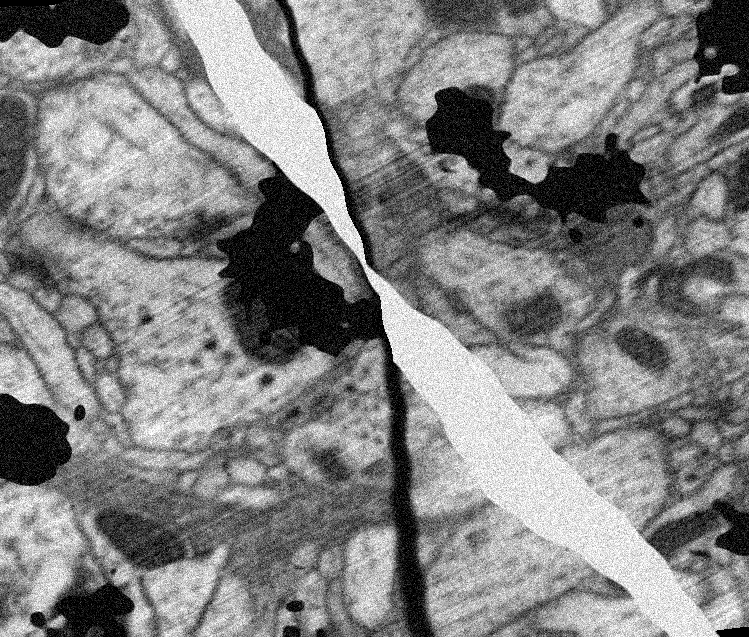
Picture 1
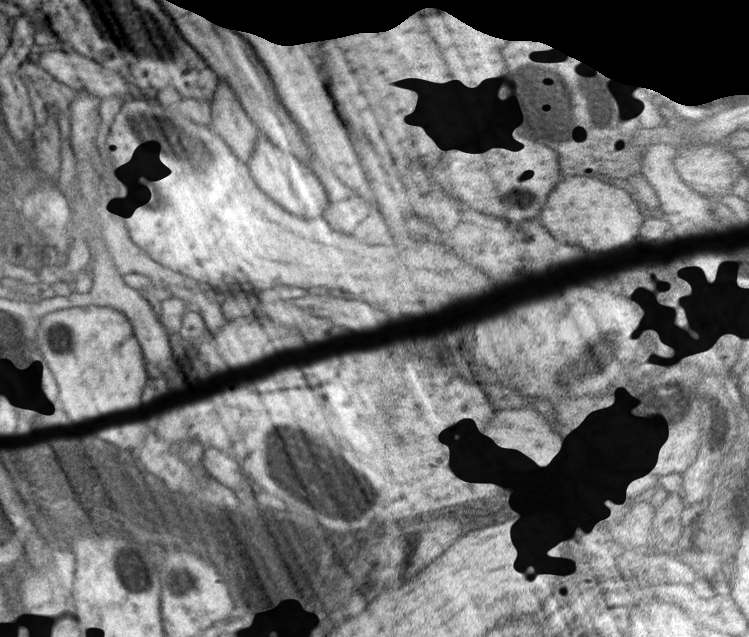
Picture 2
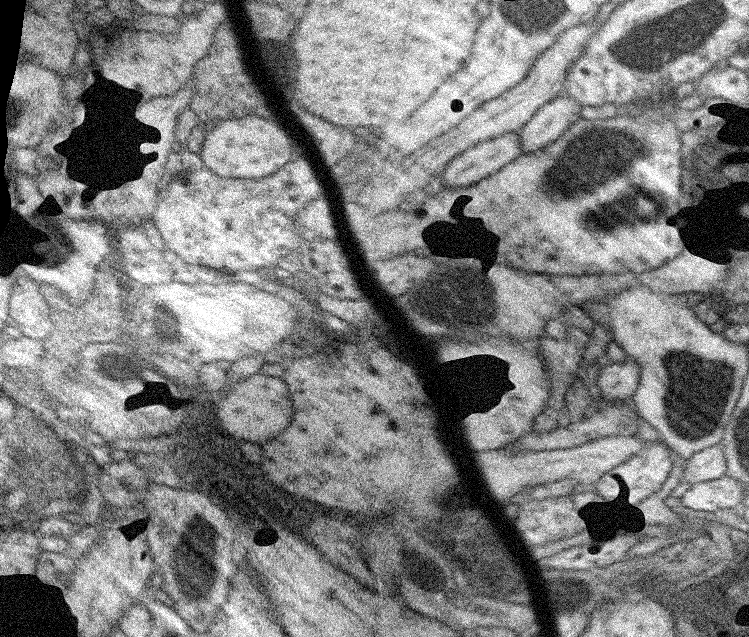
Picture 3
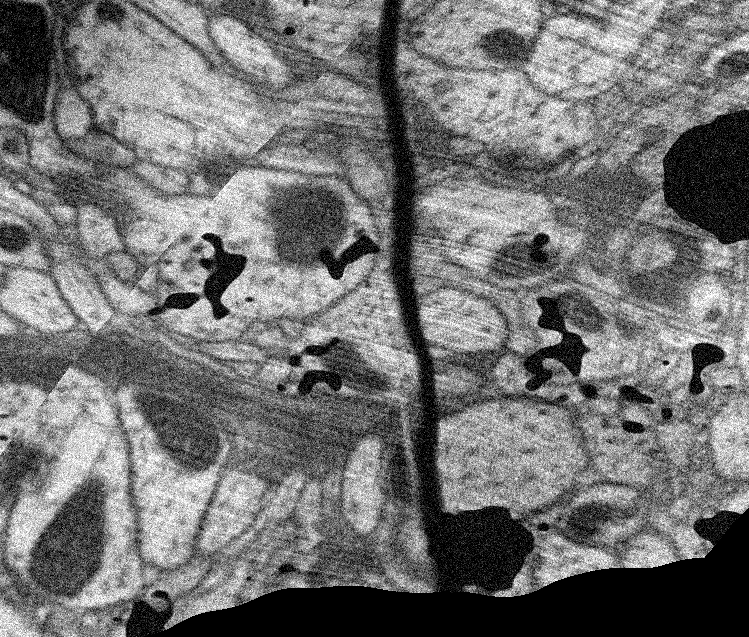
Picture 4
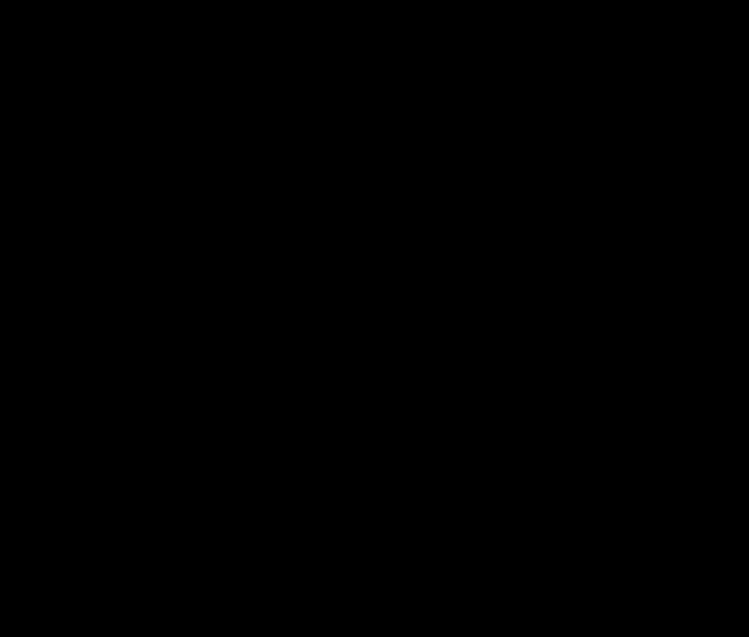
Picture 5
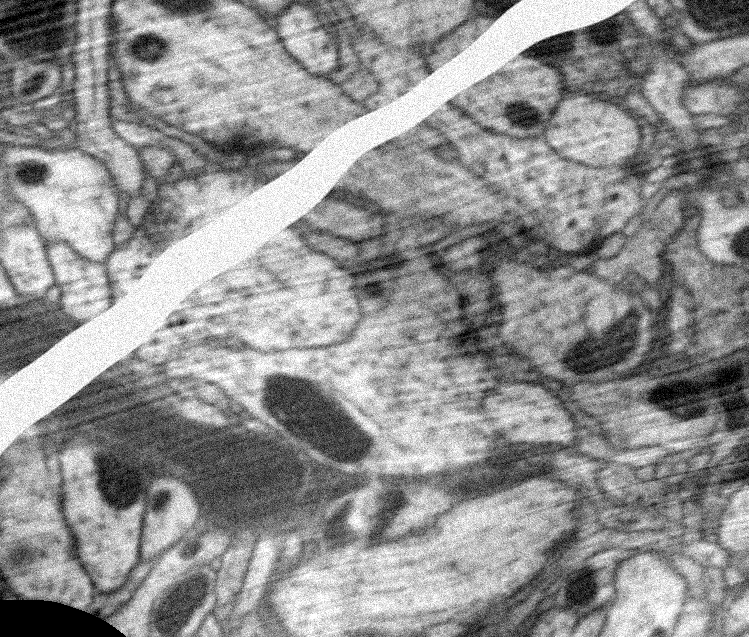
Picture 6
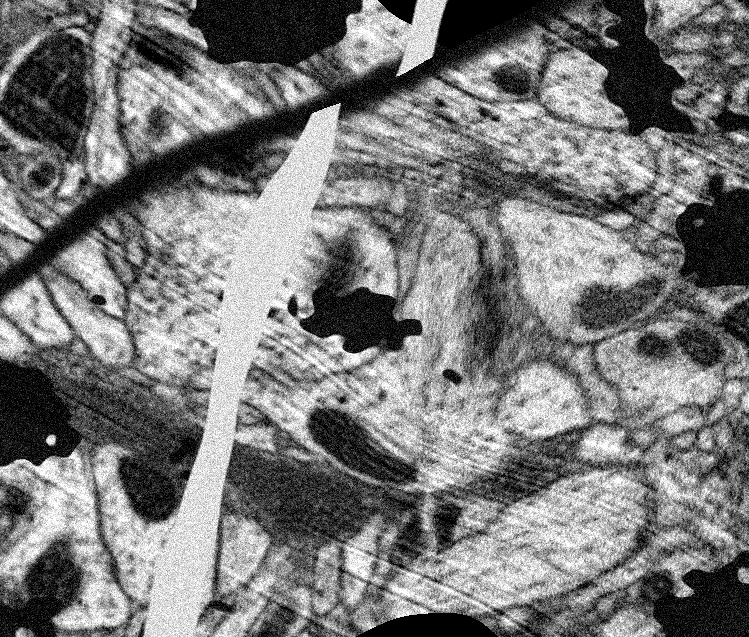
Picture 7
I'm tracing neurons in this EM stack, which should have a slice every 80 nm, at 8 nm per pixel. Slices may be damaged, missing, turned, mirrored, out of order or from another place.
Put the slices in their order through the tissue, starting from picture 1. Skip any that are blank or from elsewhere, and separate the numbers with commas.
1, 4, 7, 6, 2, 3

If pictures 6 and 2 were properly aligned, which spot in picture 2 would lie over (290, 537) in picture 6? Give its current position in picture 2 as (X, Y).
(331, 613)

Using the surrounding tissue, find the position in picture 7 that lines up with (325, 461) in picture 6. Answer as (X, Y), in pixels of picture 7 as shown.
(379, 485)

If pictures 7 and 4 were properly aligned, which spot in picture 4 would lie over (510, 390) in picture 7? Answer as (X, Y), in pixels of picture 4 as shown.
(444, 301)

